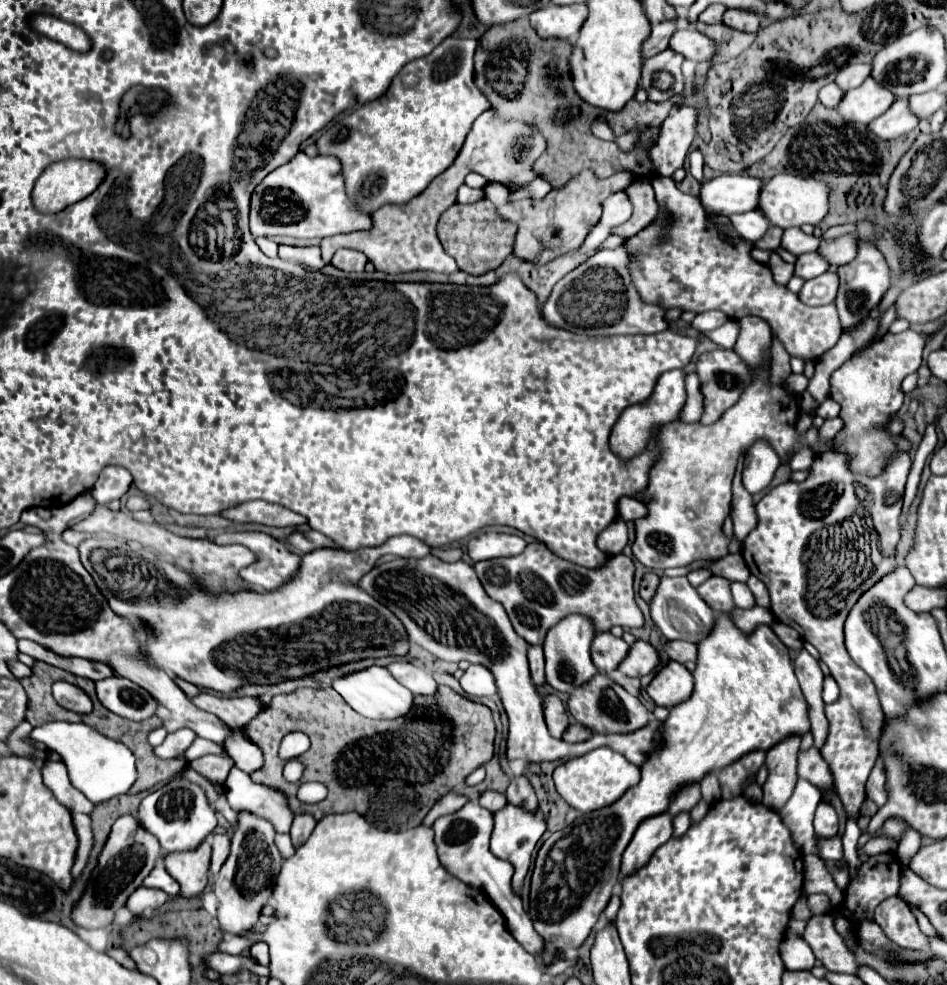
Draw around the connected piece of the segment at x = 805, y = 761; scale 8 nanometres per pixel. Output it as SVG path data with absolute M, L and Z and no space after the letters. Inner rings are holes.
M816 748L798 754L798 776L808 780L822 792L822 802L828 802L824 792L836 792L832 782L832 772Z

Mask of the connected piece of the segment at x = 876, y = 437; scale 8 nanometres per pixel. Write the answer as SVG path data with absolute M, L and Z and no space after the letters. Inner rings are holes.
M914 330L902 334L886 334L882 340L874 342L864 352L846 360L830 376L830 398L836 400L842 410L840 418L844 422L842 430L836 434L832 450L850 456L850 470L866 476L880 476L888 462L898 452L910 452L912 442L906 436L894 436L886 430L890 418L902 408L904 392L900 388L902 380L916 372L922 362L926 338Z

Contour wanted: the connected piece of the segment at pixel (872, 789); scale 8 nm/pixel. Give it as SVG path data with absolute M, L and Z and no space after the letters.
M878 756L872 772L870 772L870 778L866 782L866 796L876 802L876 806L884 806L886 800L888 800L888 788L886 788L886 772L882 768L882 756Z

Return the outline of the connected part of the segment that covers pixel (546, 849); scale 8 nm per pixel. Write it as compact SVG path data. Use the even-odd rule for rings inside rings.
M728 614L720 616L714 624L714 632L706 640L702 640L702 644L698 644L698 662L696 662L696 670L692 672L694 692L686 702L674 706L670 710L670 716L662 722L660 726L662 744L658 746L654 760L646 760L642 764L640 782L628 788L626 794L614 804L580 816L564 830L554 832L540 846L534 862L532 882L530 882L530 910L528 910L534 930L544 940L540 964L552 964L556 960L554 952L574 950L582 946L582 942L588 938L602 910L610 902L614 884L618 882L618 874L620 874L622 852L626 850L634 830L642 820L666 812L670 800L676 796L680 788L694 782L702 782L706 774L718 772L754 750L768 752L772 746L780 744L788 736L804 736L806 732L810 732L808 704L798 686L788 648L780 642L780 638L772 632L770 626L762 626L754 630L750 636L738 632L738 628L732 626L734 622L730 620Z

